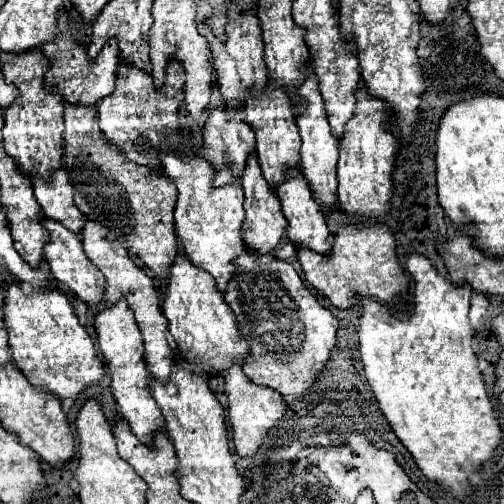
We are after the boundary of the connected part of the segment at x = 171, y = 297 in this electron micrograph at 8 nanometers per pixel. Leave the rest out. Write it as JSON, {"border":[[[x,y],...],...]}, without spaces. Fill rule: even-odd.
{"border":[[[178,249],[166,283],[162,309],[164,317],[168,319],[168,329],[178,343],[180,355],[186,359],[200,359],[210,369],[214,369],[214,373],[220,373],[222,369],[230,367],[230,363],[244,361],[244,355],[248,353],[248,343],[244,337],[240,341],[238,319],[236,315],[232,315],[232,309],[224,301],[222,293],[216,291],[214,283],[216,281],[212,279],[212,275],[208,275],[208,271],[196,267],[188,259],[188,255]]]}

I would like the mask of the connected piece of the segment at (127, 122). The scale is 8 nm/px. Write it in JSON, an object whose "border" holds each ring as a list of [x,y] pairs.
{"border":[[[120,59],[116,73],[116,91],[112,91],[112,95],[106,95],[98,103],[98,113],[100,129],[104,131],[104,135],[108,135],[108,141],[112,139],[112,143],[126,153],[130,161],[156,169],[162,167],[156,155],[158,149],[172,151],[178,147],[178,109],[184,101],[184,79],[186,75],[182,63],[170,59],[164,73],[164,87],[156,89],[150,71],[140,71],[126,59]]]}

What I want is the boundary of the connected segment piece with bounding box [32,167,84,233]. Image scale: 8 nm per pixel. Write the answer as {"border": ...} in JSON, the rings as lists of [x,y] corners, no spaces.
{"border":[[[64,167],[52,173],[52,179],[32,179],[34,195],[46,217],[60,221],[74,233],[80,233],[84,217],[74,205],[72,187],[68,183],[68,173]]]}

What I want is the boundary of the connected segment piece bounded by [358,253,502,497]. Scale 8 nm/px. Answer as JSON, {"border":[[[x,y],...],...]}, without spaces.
{"border":[[[408,253],[406,255],[406,269],[410,273],[410,277],[414,277],[414,309],[410,315],[394,315],[388,305],[380,303],[380,301],[374,301],[370,297],[362,297],[360,303],[362,303],[362,313],[360,313],[360,325],[358,325],[358,337],[360,337],[360,357],[362,357],[362,363],[364,363],[364,373],[366,373],[366,379],[380,403],[380,409],[382,413],[386,415],[390,427],[394,429],[396,437],[402,441],[402,445],[412,453],[416,465],[422,469],[422,473],[444,485],[448,491],[452,491],[454,495],[458,497],[466,497],[472,489],[468,485],[468,475],[472,475],[484,461],[488,461],[494,453],[494,449],[498,447],[500,439],[502,439],[502,431],[500,431],[500,425],[496,421],[496,415],[494,415],[494,409],[492,409],[492,403],[488,399],[488,393],[486,393],[486,387],[484,387],[484,381],[482,381],[482,373],[478,369],[478,361],[476,361],[476,353],[472,351],[472,325],[470,325],[470,319],[468,319],[468,309],[470,309],[470,293],[472,289],[462,283],[462,285],[454,285],[450,283],[446,277],[442,277],[436,267],[430,263],[430,259],[426,259],[424,255],[420,253]]]}

